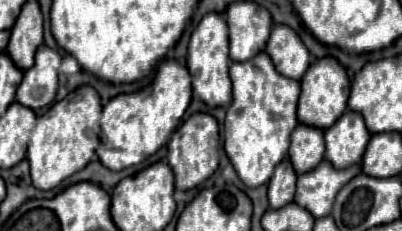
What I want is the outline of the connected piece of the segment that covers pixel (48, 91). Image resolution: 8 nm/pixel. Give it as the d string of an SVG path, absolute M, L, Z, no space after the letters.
M42 45L36 51L34 67L24 71L24 79L16 91L16 101L28 109L42 109L48 107L58 91L58 67L60 55Z

